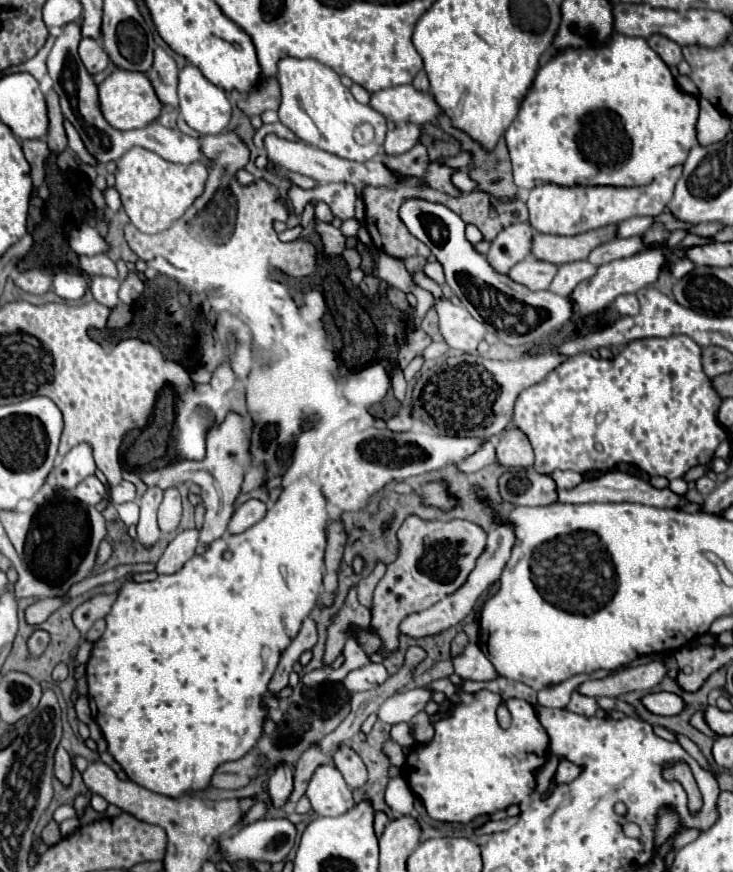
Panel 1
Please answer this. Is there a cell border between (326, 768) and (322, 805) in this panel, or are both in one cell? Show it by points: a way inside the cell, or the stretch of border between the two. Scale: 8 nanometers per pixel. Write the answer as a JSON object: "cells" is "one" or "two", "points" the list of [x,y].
{"cells":"one","points":[[324,787]]}

